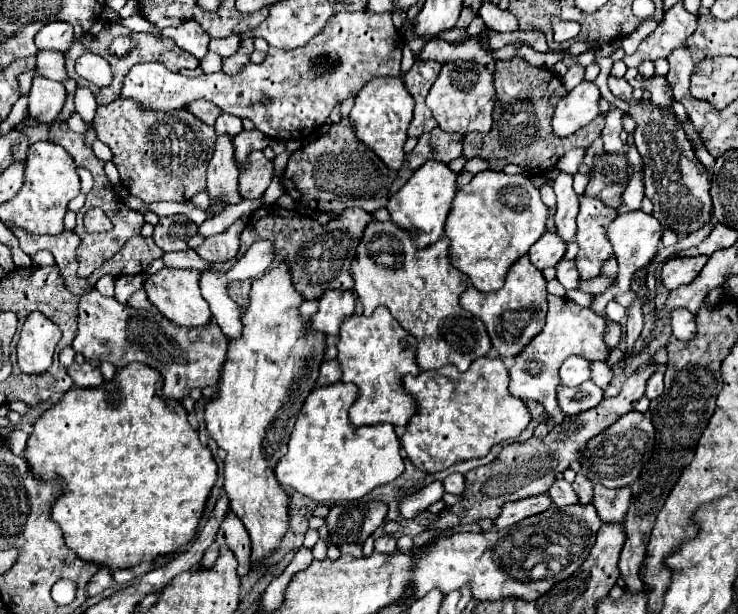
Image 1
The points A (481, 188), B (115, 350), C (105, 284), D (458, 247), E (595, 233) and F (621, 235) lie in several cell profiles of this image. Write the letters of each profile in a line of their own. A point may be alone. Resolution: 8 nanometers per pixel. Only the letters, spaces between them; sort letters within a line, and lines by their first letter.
A D
B
C
E
F

